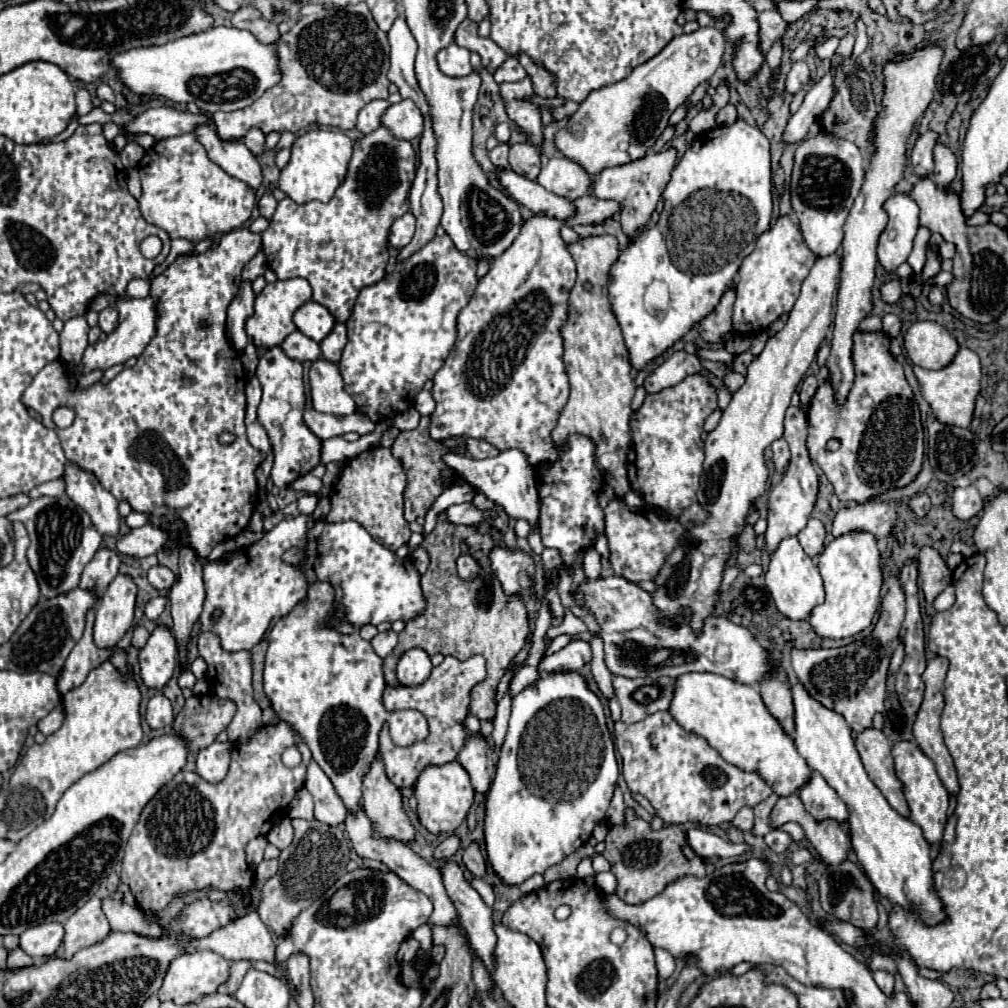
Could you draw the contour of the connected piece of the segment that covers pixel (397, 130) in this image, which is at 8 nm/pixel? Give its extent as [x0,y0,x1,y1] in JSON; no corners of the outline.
[381,99,423,141]

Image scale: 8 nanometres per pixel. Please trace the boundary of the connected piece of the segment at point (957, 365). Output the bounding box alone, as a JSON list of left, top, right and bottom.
[915,347,983,427]

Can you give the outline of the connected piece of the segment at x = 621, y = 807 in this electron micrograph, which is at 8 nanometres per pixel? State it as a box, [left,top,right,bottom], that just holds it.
[605,787,625,825]

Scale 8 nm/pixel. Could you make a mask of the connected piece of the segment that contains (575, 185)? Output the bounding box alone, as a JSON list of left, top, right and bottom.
[537,157,591,199]

